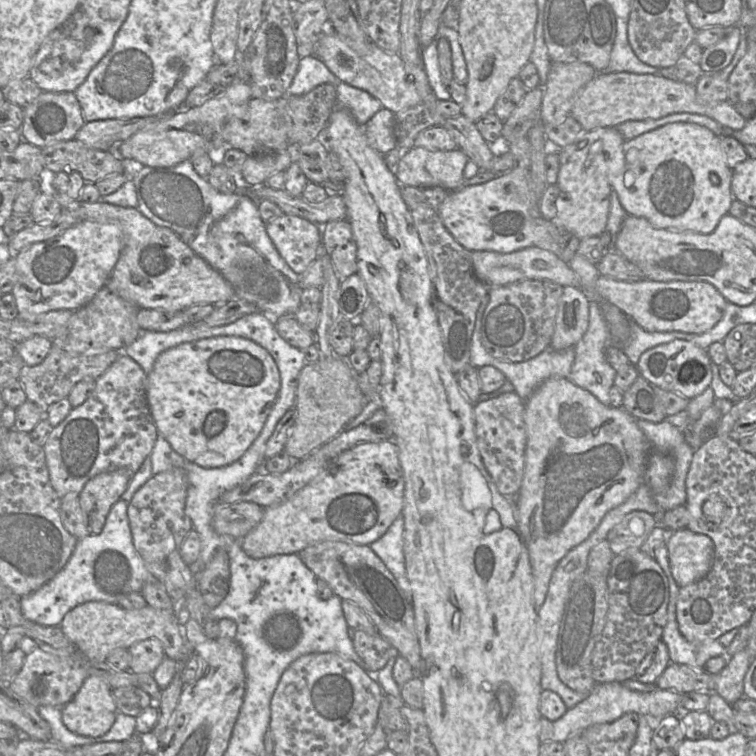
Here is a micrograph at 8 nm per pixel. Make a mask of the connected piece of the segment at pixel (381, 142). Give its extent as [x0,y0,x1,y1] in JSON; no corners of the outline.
[365,107,397,155]

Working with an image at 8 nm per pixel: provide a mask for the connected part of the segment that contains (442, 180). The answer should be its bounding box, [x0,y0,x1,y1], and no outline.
[396,146,468,190]

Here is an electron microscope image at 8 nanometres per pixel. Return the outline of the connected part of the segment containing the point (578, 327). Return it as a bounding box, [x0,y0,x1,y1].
[551,286,590,349]

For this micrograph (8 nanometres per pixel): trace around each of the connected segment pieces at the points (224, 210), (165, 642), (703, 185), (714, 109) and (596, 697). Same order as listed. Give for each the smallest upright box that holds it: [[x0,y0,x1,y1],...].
[[101,159,303,318],[59,602,184,663],[609,122,734,234],[571,72,745,131],[539,682,683,743]]

